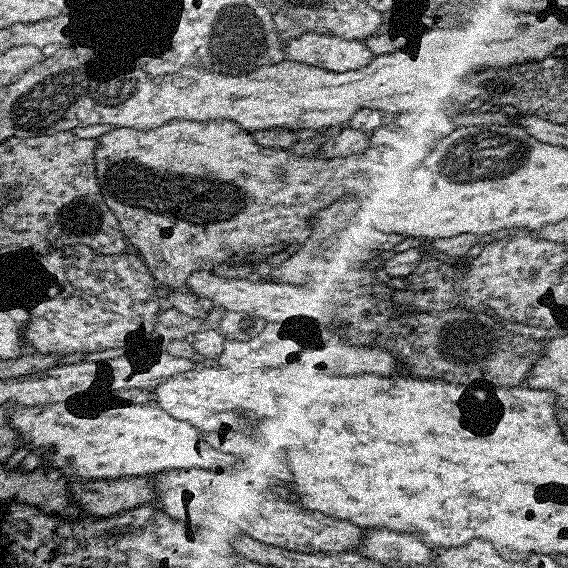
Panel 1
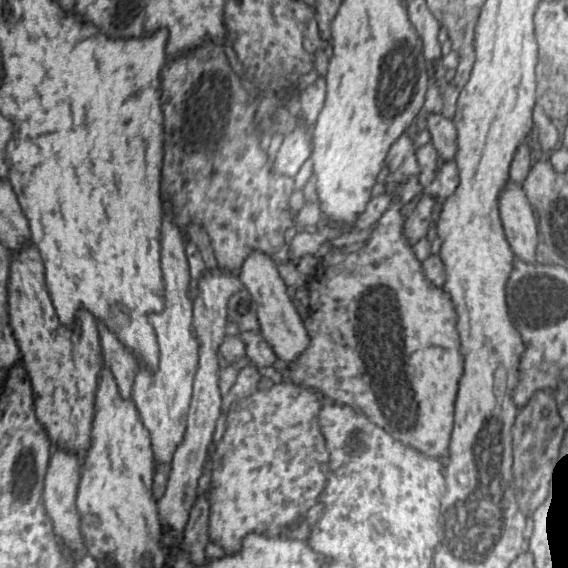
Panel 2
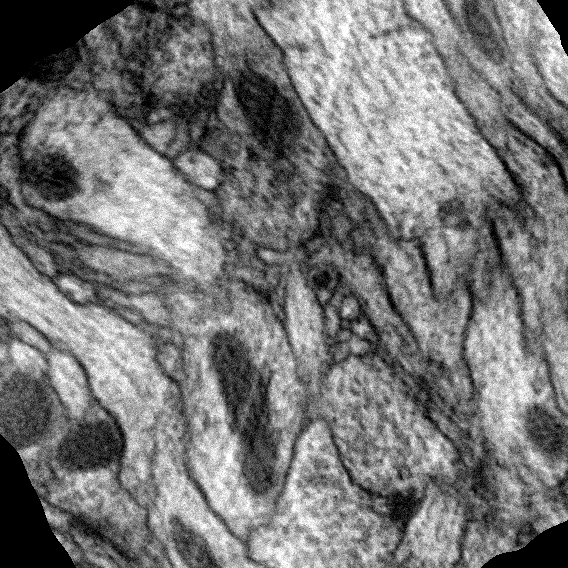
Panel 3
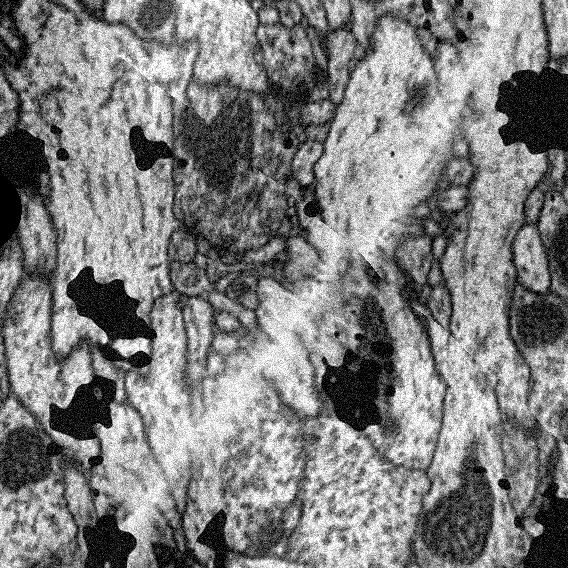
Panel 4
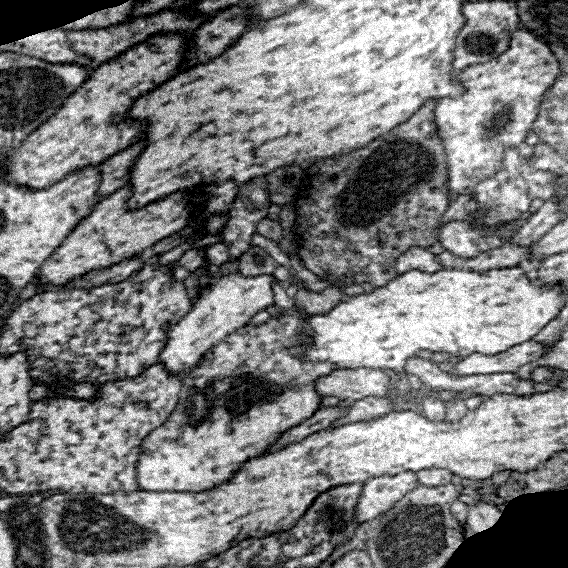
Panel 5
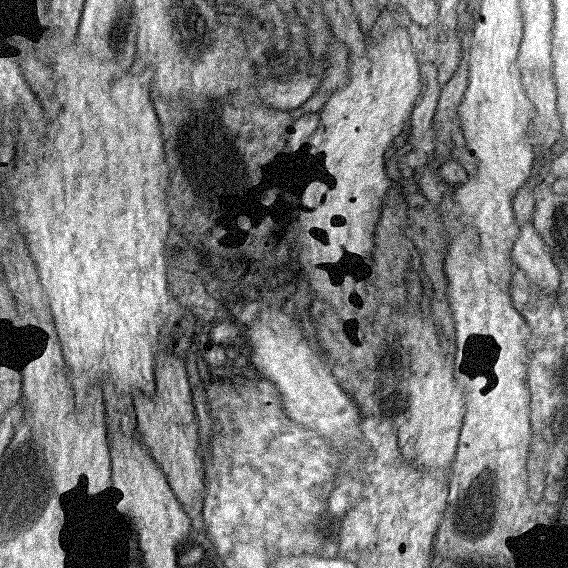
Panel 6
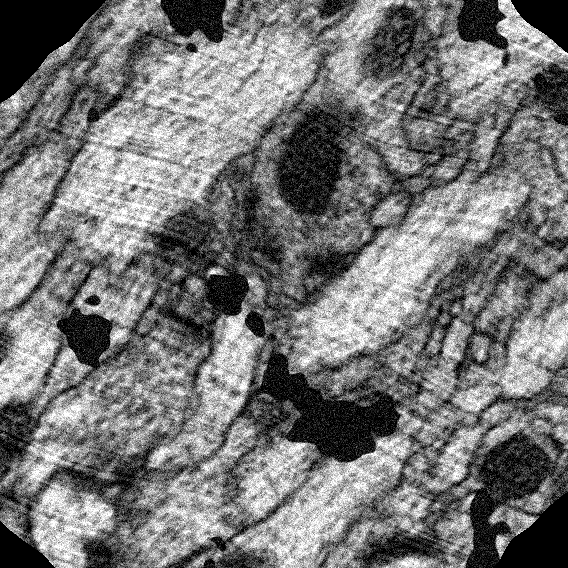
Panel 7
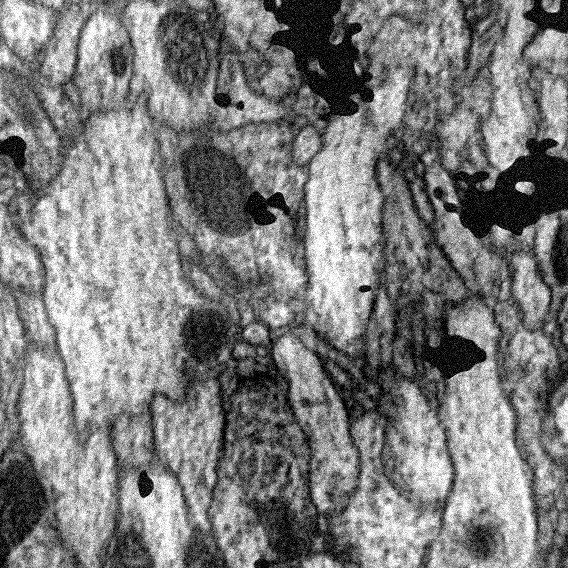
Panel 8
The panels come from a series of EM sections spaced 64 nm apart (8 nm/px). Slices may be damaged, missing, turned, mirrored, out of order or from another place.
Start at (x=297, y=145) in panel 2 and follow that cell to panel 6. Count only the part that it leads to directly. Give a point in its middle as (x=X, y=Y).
(x=303, y=129)

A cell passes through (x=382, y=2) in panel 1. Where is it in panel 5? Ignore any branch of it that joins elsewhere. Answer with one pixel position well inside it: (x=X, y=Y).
(x=459, y=510)

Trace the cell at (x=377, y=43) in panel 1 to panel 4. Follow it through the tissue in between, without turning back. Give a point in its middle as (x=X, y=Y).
(x=533, y=206)

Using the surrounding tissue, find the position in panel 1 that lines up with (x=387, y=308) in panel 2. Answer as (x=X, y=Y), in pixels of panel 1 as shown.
(x=215, y=190)

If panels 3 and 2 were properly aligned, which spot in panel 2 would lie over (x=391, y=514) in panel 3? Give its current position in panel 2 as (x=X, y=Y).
(x=316, y=523)

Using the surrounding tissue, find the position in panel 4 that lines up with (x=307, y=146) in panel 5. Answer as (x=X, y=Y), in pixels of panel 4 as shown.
(x=159, y=214)

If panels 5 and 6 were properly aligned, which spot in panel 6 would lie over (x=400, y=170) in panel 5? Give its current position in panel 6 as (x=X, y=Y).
(x=206, y=138)

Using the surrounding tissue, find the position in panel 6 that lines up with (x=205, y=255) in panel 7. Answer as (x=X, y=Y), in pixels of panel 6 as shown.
(x=204, y=330)

